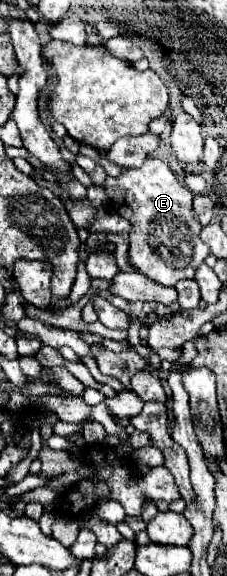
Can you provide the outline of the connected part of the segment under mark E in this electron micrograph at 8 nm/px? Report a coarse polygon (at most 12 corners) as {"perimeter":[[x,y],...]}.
{"perimeter":[[154,157],[106,177],[130,259],[160,285],[208,257],[190,189]]}

